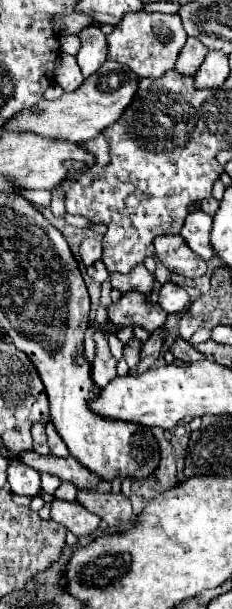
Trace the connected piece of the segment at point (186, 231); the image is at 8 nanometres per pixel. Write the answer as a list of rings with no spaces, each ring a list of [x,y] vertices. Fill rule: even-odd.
[[[195,210],[195,212],[187,214],[185,224],[181,228],[181,236],[191,246],[191,250],[195,254],[199,254],[201,258],[205,258],[205,260],[209,260],[209,258],[215,256],[213,248],[209,246],[211,222],[213,222],[213,218],[209,214],[205,214],[203,210]]]

